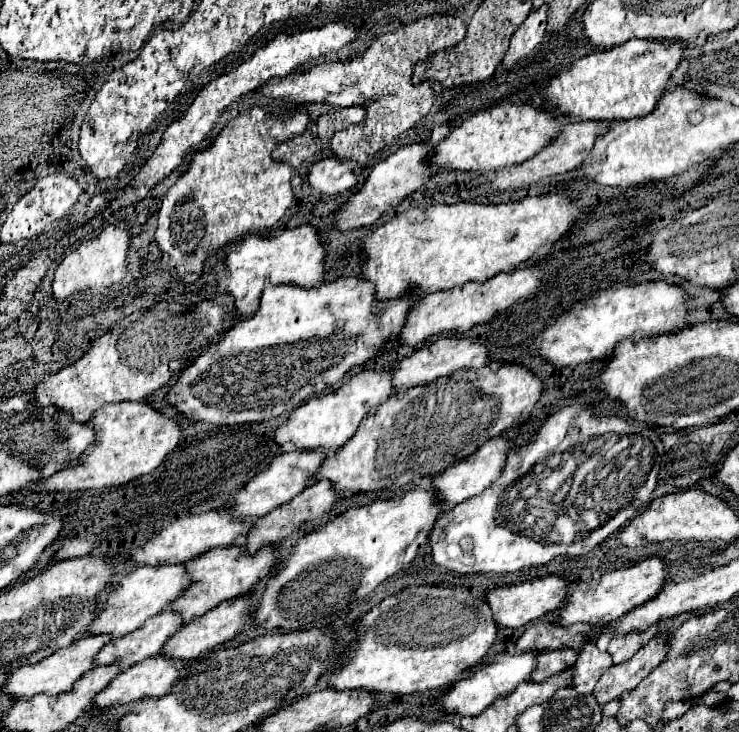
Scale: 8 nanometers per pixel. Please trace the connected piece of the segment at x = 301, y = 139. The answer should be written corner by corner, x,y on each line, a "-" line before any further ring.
359,106
353,108
339,108
339,114
325,112
317,116
313,122
309,122
307,130
299,136
295,136
291,142
283,142
273,150
273,160
301,166
303,162
313,162
315,154
323,154
323,148
329,150
329,138
351,124
359,124
365,120
365,112

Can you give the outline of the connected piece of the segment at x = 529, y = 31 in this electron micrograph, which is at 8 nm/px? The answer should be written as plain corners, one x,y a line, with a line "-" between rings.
541,6
537,10
531,10
527,20
521,24
521,28
511,36
509,50
503,58
503,66
511,68
513,64
529,58
533,50
541,44
547,24
547,6

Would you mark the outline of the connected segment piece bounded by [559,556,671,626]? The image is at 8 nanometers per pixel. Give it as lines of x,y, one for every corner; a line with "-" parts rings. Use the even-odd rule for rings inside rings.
651,556
629,568
619,568
613,572
605,572
599,578
585,580
575,588
567,606
561,610
559,624
571,626
577,622
585,622
591,626
599,626
617,620
619,616
623,616
623,612
635,608
635,604
643,604
645,600
655,598
661,592
661,588
671,582
667,574
669,574
669,566
665,564
665,560
661,556

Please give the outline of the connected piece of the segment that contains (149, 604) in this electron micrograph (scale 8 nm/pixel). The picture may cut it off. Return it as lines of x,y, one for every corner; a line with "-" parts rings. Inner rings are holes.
163,564
163,566
139,566
131,574
127,574
119,584
109,586
99,596
97,616
87,630
89,634
111,634
113,638
125,636
145,624
147,618
159,614
165,606
169,606
175,596
189,588
193,580
187,576
185,564

